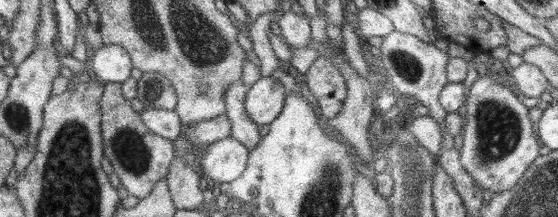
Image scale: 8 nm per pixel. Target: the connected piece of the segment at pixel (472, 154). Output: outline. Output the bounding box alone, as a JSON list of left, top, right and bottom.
[459,73,542,191]

